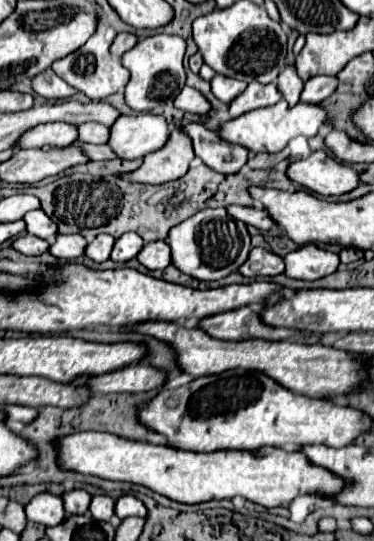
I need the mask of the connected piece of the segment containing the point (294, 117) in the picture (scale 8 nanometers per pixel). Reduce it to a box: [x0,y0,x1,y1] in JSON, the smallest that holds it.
[218,99,326,153]

